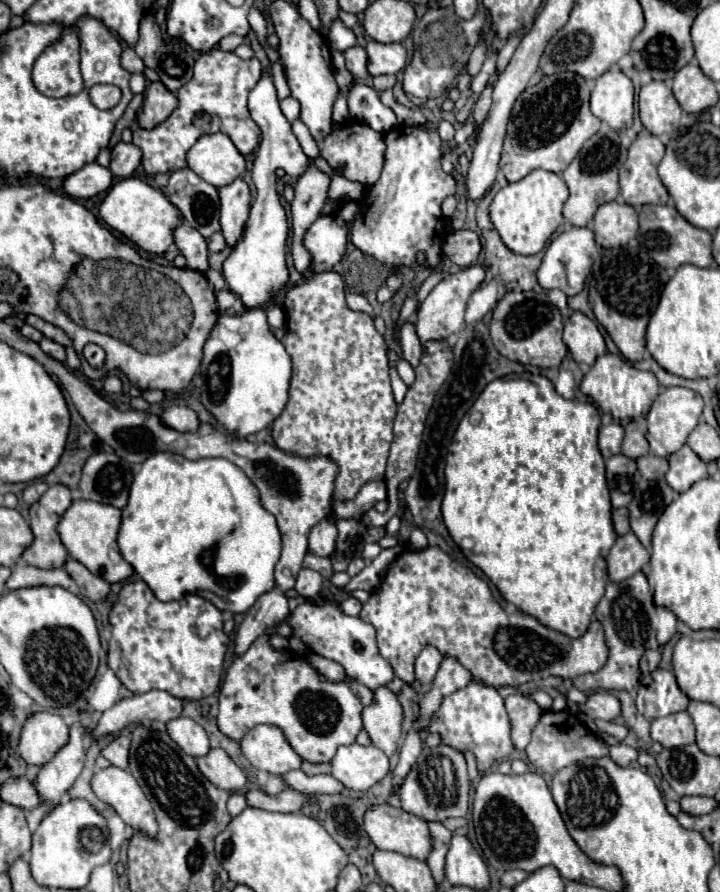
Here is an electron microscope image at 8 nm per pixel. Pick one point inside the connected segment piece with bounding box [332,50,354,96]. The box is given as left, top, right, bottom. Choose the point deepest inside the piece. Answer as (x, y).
(344, 77)

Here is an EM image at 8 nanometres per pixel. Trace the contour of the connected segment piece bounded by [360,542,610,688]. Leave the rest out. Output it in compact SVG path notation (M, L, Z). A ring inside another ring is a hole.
M408 542L402 544L404 550L392 560L382 584L362 604L360 612L360 618L376 628L380 654L390 662L394 674L400 676L404 682L414 682L414 660L426 644L436 646L446 656L456 656L460 664L464 664L472 672L474 680L494 688L518 686L546 676L562 676L574 680L576 676L598 672L608 662L610 648L606 646L604 628L596 618L582 638L568 640L564 644L564 634L542 626L536 618L506 614L496 598L490 594L488 582L478 578L470 568L454 562L440 548L428 546L424 550L410 550L406 544Z

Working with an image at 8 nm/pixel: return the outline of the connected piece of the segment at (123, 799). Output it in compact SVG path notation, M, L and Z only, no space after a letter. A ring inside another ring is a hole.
M118 766L96 770L92 790L102 802L110 804L128 826L134 830L144 830L150 838L154 838L158 828L154 810L128 770Z

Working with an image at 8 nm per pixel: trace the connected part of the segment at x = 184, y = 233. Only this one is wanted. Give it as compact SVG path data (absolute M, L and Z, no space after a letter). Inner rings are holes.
M182 222L182 226L176 226L174 230L174 244L186 256L188 268L200 272L208 270L208 248L198 230Z

